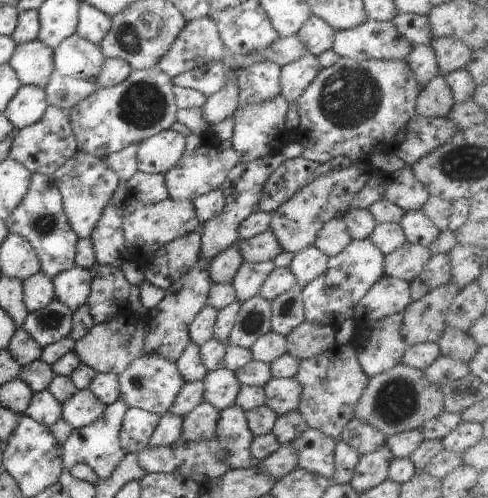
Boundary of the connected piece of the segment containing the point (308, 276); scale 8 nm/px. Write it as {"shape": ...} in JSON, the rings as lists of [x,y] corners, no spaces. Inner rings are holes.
{"shape":[[[312,245],[297,252],[288,267],[296,277],[297,285],[304,288],[306,284],[310,284],[326,272],[328,259],[326,254],[322,254]]]}

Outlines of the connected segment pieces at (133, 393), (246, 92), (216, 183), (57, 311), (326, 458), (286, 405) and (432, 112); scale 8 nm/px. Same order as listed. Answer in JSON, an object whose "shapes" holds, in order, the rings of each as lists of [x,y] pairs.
{"shapes":[[[[143,354],[119,374],[119,393],[128,408],[139,408],[161,417],[169,412],[184,383],[175,361]]],[[[270,60],[256,62],[235,73],[239,90],[238,109],[250,104],[260,104],[278,96],[281,90],[281,66]]],[[[208,130],[201,136],[185,136],[185,149],[180,162],[164,174],[168,196],[178,201],[193,201],[195,198],[218,190],[226,180],[226,174],[241,161],[230,140],[218,138],[215,132]]],[[[52,300],[42,310],[27,313],[23,327],[44,348],[68,337],[72,324],[73,310],[63,302]]],[[[306,428],[298,438],[288,442],[288,446],[296,450],[298,467],[320,474],[329,481],[334,476],[335,444],[332,437],[314,428]]],[[[270,379],[264,386],[265,405],[277,415],[298,410],[302,402],[302,386],[294,379]]],[[[438,75],[422,86],[416,98],[416,112],[428,118],[447,117],[454,103],[452,89],[446,79]]]]}

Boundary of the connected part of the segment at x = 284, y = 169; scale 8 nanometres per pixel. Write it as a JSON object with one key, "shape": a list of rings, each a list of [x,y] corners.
{"shape":[[[338,156],[324,164],[314,163],[302,157],[287,160],[266,180],[258,200],[258,211],[268,214],[276,212],[310,182],[318,180],[320,176],[328,176],[331,172],[346,170],[352,164],[354,161],[348,156]]]}

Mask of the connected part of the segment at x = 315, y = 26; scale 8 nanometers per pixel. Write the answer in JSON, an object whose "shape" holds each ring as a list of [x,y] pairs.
{"shape":[[[311,14],[295,35],[300,38],[300,42],[304,44],[308,53],[318,57],[322,52],[332,49],[334,33],[335,30],[330,28],[324,20]]]}

